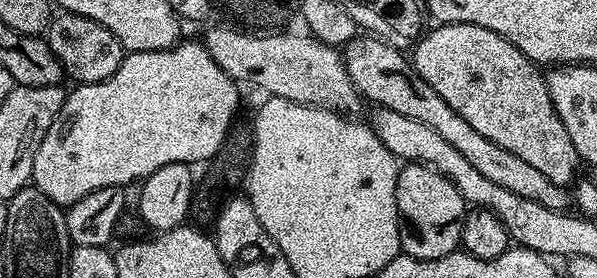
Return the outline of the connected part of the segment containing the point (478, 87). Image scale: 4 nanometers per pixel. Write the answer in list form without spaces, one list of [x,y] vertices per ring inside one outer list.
[[[462,22],[434,26],[430,34],[422,33],[411,50],[418,76],[427,80],[479,136],[487,136],[499,148],[515,152],[515,156],[543,172],[551,184],[572,187],[579,178],[579,159],[559,112],[555,112],[542,67],[491,28]]]

